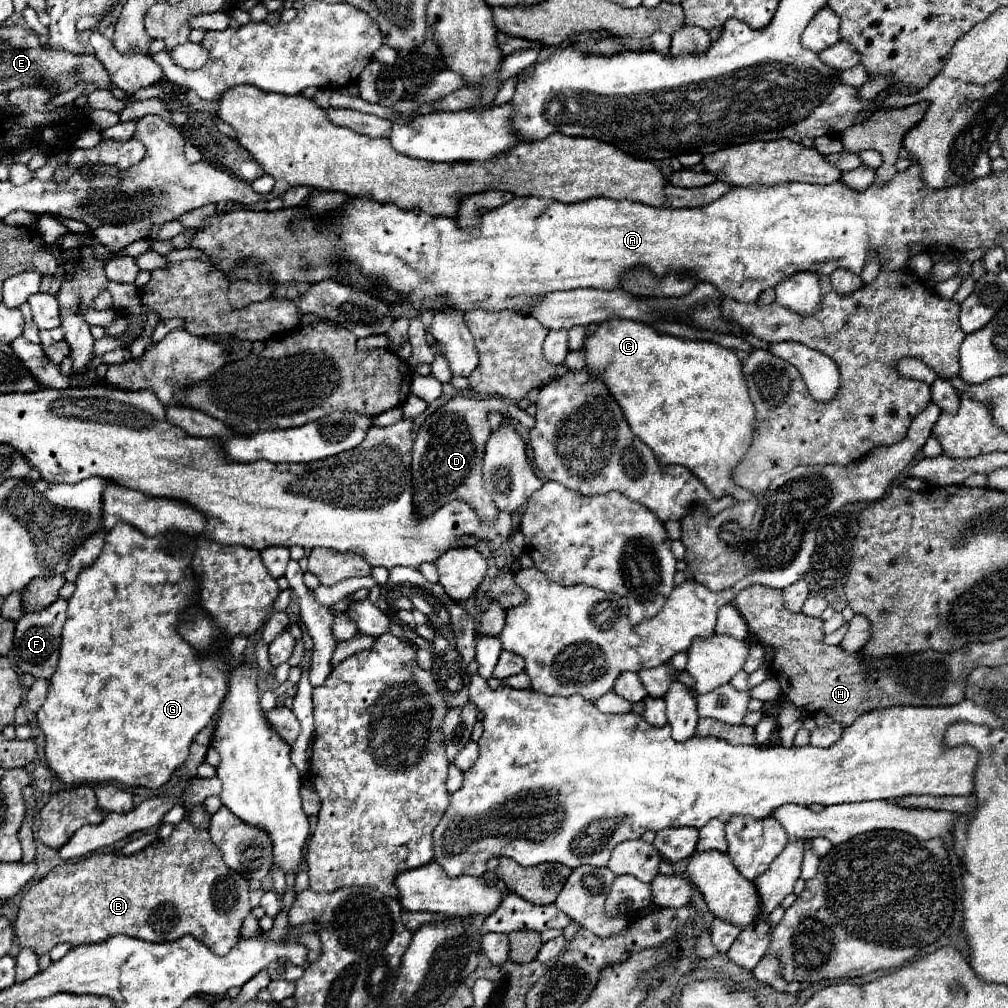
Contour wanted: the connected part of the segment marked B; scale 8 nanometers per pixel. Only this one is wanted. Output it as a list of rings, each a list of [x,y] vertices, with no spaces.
[[[185,817],[179,825],[175,825],[175,831],[169,839],[161,839],[157,843],[153,843],[153,849],[145,847],[143,851],[135,853],[135,855],[113,855],[113,853],[93,853],[77,863],[63,863],[63,865],[57,865],[53,867],[41,881],[37,881],[35,885],[31,885],[23,899],[21,899],[21,905],[19,905],[19,913],[17,913],[17,919],[15,919],[15,937],[17,937],[17,943],[19,947],[27,947],[31,951],[35,951],[37,955],[43,955],[43,953],[49,953],[55,945],[63,943],[65,939],[109,939],[113,935],[119,935],[119,933],[125,933],[129,937],[137,937],[137,939],[143,939],[143,941],[151,941],[151,943],[169,943],[169,941],[175,941],[183,935],[193,935],[195,939],[203,941],[213,953],[217,955],[227,955],[239,941],[241,937],[241,925],[243,925],[243,919],[251,913],[251,905],[249,905],[249,883],[245,877],[241,875],[235,875],[235,871],[227,869],[223,859],[221,859],[221,853],[217,851],[217,845],[211,841],[209,833],[207,831],[199,831],[195,829],[191,823],[189,823],[189,817]]]

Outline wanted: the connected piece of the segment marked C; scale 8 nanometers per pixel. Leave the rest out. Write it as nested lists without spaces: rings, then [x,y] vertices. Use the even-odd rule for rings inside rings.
[[[613,317],[597,325],[595,333],[585,337],[585,361],[591,375],[601,377],[613,399],[629,417],[631,431],[653,449],[661,465],[687,467],[715,497],[733,493],[737,501],[749,501],[755,495],[733,483],[731,471],[741,461],[741,455],[753,441],[755,407],[749,399],[747,383],[741,371],[741,361],[733,349],[721,347],[713,341],[683,339],[673,335],[657,335],[659,331],[639,321]]]

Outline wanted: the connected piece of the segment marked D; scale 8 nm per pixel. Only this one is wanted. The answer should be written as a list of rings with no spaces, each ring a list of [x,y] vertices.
[[[463,395],[453,397],[447,405],[437,409],[431,417],[421,425],[415,445],[413,445],[413,491],[415,503],[423,515],[433,513],[443,503],[453,499],[465,499],[477,515],[481,515],[483,523],[491,523],[497,515],[497,507],[491,495],[483,487],[481,477],[481,459],[485,451],[485,439],[489,437],[489,421],[487,413],[495,409],[505,413],[507,417],[515,417],[527,429],[535,427],[535,419],[519,409],[515,403],[507,403],[505,399],[489,397],[489,399],[469,399]]]

